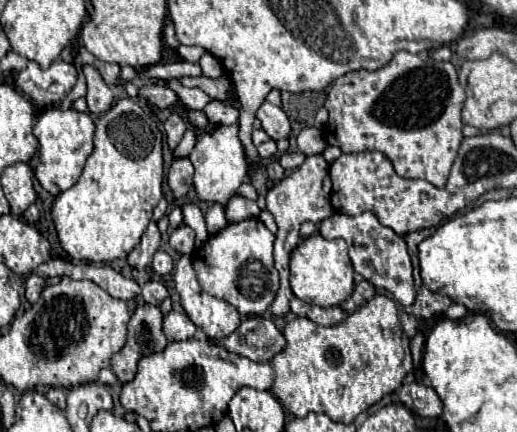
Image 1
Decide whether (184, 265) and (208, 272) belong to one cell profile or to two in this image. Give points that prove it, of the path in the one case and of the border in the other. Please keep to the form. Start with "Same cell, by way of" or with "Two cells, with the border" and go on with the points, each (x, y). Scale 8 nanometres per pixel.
Two cells, with the border (192, 255), (192, 265), (201, 288), (207, 294), (225, 300), (225, 302), (234, 306), (243, 318)

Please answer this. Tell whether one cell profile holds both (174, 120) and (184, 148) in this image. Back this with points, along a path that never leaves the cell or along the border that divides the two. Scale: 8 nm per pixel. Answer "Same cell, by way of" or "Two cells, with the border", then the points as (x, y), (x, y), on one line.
Two cells, with the border (173, 151), (179, 145), (180, 141), (183, 138), (183, 135), (185, 134), (189, 126)

